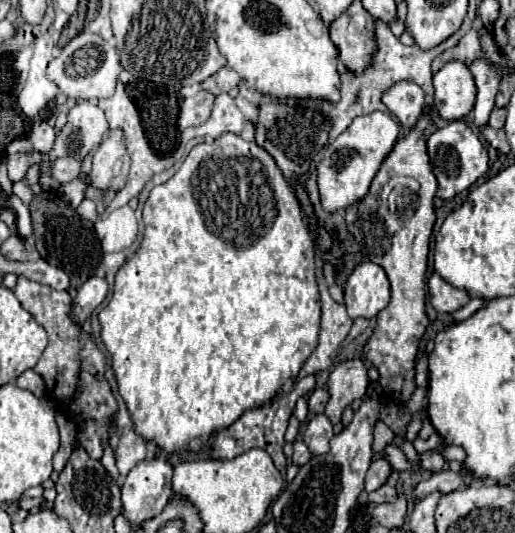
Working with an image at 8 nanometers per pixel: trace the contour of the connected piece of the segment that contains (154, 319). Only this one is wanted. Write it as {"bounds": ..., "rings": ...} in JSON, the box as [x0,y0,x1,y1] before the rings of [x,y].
{"bounds":[98,134,320,452],"rings":[[[222,134],[212,144],[198,144],[192,148],[180,170],[166,182],[156,186],[144,206],[144,238],[140,248],[116,274],[114,294],[106,308],[100,310],[98,322],[102,326],[102,342],[112,354],[112,370],[118,382],[118,394],[124,398],[130,418],[134,422],[136,434],[146,442],[154,442],[160,450],[174,452],[198,452],[208,438],[236,422],[246,410],[264,406],[282,384],[296,378],[306,358],[318,346],[320,334],[320,294],[316,284],[316,258],[314,240],[302,218],[300,204],[284,180],[282,170],[276,166],[274,158],[262,150],[256,142],[246,142],[238,134]]]}

